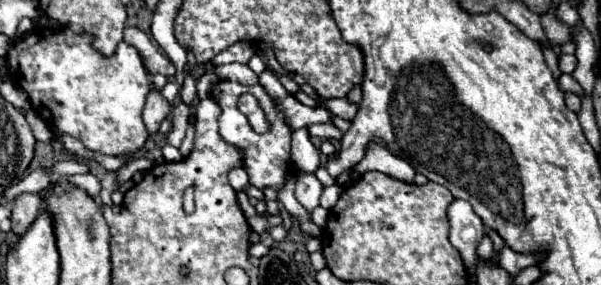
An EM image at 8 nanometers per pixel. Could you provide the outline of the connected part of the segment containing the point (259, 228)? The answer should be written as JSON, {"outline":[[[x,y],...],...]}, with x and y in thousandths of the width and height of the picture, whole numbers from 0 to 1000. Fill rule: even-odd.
{"outline":[[[456,754],[448,761],[423,758],[413,765],[413,782],[419,796],[419,811],[431,821],[446,814],[453,789],[469,789],[469,761],[466,754]]]}

